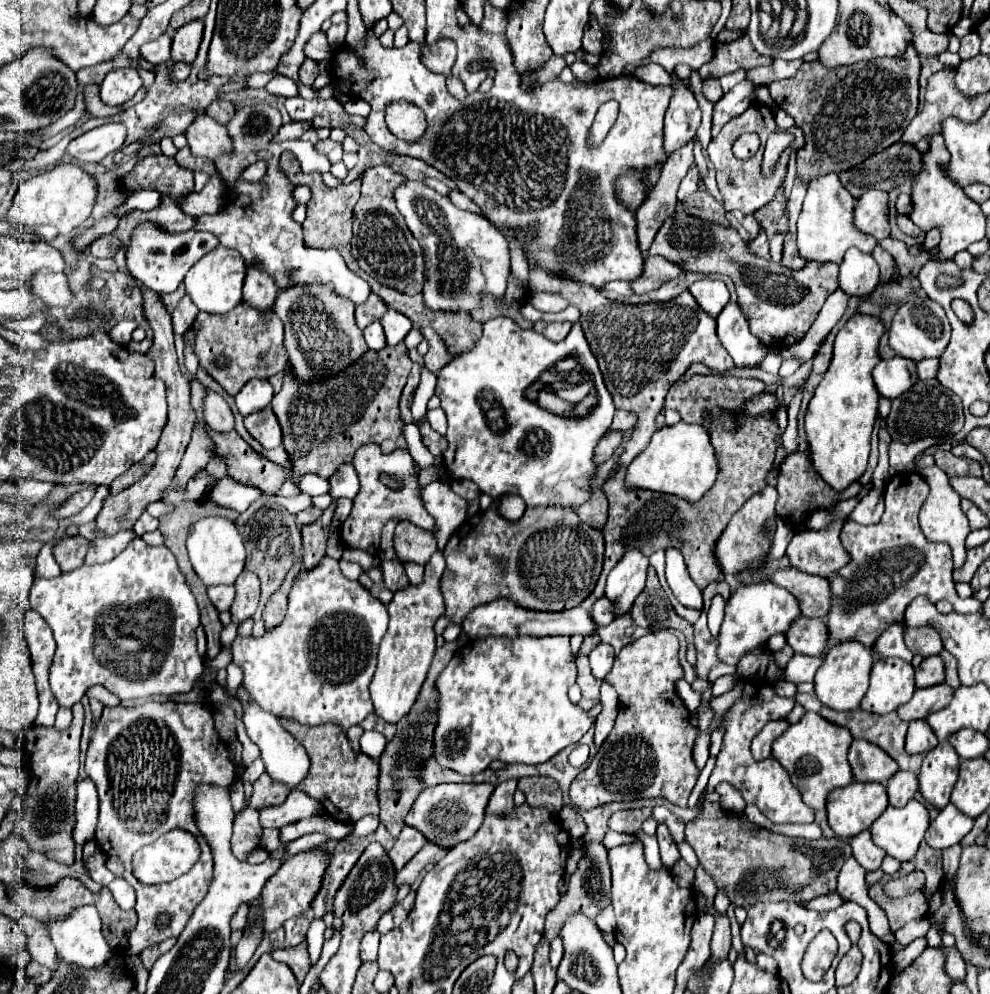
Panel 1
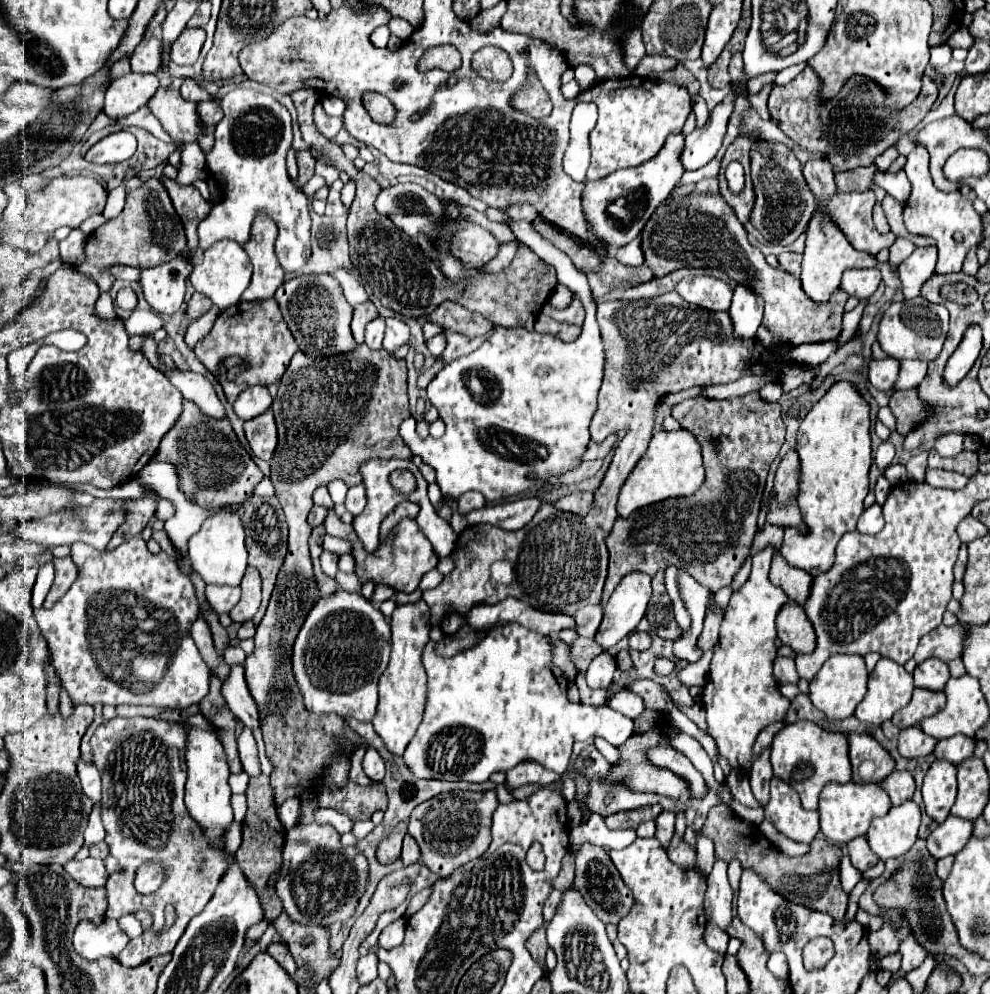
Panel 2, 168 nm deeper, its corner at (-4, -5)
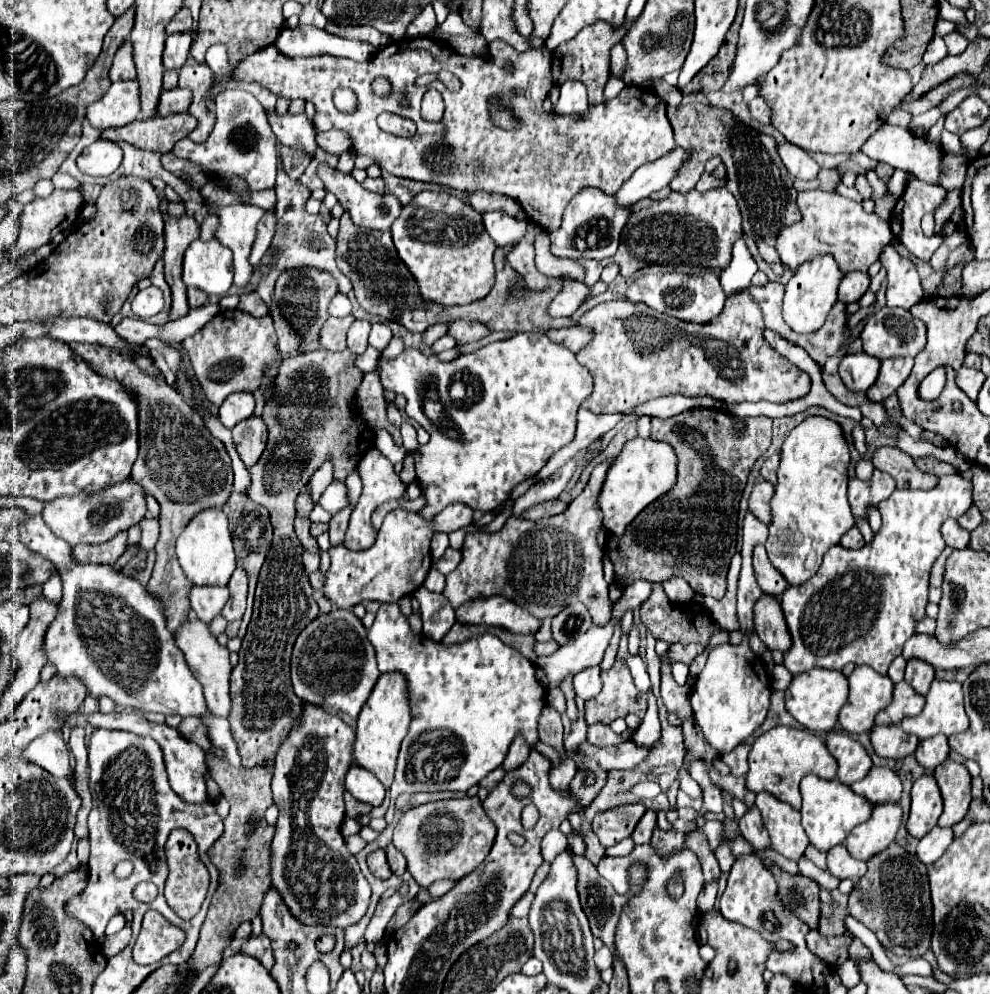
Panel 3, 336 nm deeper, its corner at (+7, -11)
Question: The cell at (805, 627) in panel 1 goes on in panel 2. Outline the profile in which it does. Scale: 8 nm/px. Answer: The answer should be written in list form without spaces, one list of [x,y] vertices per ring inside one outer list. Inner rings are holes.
[[[788,601],[776,619],[778,625],[778,637],[784,645],[792,647],[800,655],[808,655],[816,649],[816,637],[814,627],[810,625],[810,619],[806,617],[806,611],[794,603]]]

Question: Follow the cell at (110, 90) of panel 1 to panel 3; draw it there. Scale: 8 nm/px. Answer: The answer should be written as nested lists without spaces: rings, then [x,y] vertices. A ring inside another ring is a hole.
[[[137,81],[113,83],[99,101],[87,107],[87,119],[99,131],[109,127],[123,127],[135,121],[139,113],[141,113],[141,107],[139,107]]]

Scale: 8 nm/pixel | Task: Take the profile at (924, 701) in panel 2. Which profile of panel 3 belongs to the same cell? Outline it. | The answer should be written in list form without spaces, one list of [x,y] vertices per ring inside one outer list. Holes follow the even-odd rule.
[[[901,681],[901,683],[895,685],[893,701],[875,717],[875,723],[877,725],[901,723],[903,717],[919,715],[923,711],[923,705],[925,705],[925,697],[915,693],[915,689],[911,685]]]

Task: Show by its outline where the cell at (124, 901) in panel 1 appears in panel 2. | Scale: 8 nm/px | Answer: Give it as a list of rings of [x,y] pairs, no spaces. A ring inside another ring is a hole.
[[[130,913],[130,915],[124,915],[124,917],[120,917],[118,919],[118,923],[120,923],[120,927],[122,927],[122,931],[126,931],[128,933],[128,937],[130,939],[134,939],[134,937],[138,937],[144,929],[142,929],[142,925],[138,923],[138,919]]]

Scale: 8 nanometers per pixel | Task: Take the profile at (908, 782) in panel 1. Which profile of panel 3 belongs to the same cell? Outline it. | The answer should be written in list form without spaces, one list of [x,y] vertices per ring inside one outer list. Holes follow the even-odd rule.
[[[873,767],[861,781],[853,783],[851,789],[873,805],[897,803],[901,799],[901,779],[889,767]]]

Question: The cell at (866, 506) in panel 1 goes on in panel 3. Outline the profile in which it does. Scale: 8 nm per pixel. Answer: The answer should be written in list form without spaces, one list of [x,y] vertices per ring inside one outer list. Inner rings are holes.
[[[853,527],[853,529],[849,529],[843,537],[841,537],[841,547],[845,547],[845,549],[859,549],[859,547],[863,547],[865,545],[865,541],[863,541],[863,535],[861,535],[861,531],[857,529],[857,527]]]

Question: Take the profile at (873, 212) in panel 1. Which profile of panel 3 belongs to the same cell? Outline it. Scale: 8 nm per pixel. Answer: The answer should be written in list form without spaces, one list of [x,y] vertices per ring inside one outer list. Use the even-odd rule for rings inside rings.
[[[801,191],[797,195],[797,207],[801,221],[791,227],[783,227],[775,239],[775,249],[781,257],[781,263],[795,273],[799,265],[815,259],[815,255],[833,255],[843,273],[849,271],[867,271],[871,263],[879,259],[879,253],[885,245],[893,241],[889,221],[883,221],[877,213],[865,213],[861,203],[841,197],[839,193],[827,191]]]

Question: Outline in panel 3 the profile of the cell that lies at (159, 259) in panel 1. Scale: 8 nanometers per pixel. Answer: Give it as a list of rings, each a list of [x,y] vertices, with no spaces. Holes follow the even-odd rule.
[[[147,287],[147,289],[141,289],[135,299],[133,299],[133,313],[139,317],[139,319],[147,319],[147,317],[153,317],[157,315],[161,309],[163,309],[165,301],[163,301],[163,293],[161,289],[157,287]]]

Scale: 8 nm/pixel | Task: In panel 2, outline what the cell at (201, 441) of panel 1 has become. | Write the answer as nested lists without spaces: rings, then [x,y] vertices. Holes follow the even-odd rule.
[[[160,499],[160,501],[158,501],[156,517],[162,519],[162,521],[166,521],[166,519],[170,519],[170,517],[174,515],[174,511],[176,511],[176,507],[174,507],[172,501],[168,501],[168,499]]]

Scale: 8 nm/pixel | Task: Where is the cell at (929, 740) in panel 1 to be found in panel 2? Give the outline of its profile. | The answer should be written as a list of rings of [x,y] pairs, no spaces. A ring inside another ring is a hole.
[[[908,727],[908,729],[902,729],[900,731],[898,751],[906,759],[916,759],[916,757],[930,755],[934,751],[934,745],[936,743],[938,741],[934,737],[928,737],[926,733],[922,733],[920,727]]]

